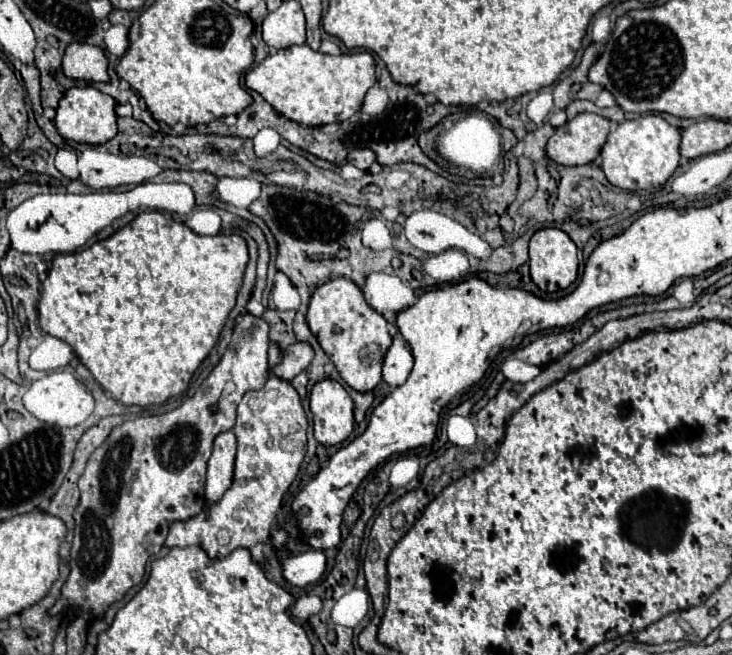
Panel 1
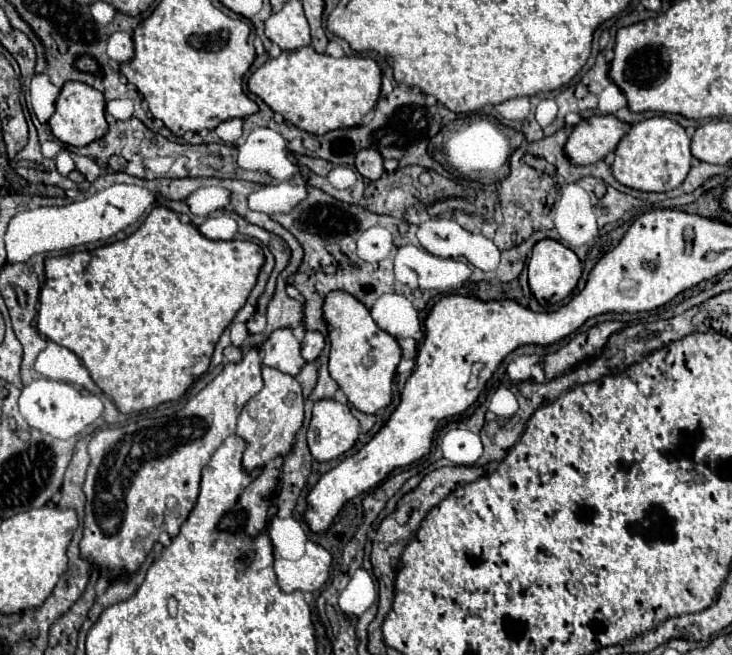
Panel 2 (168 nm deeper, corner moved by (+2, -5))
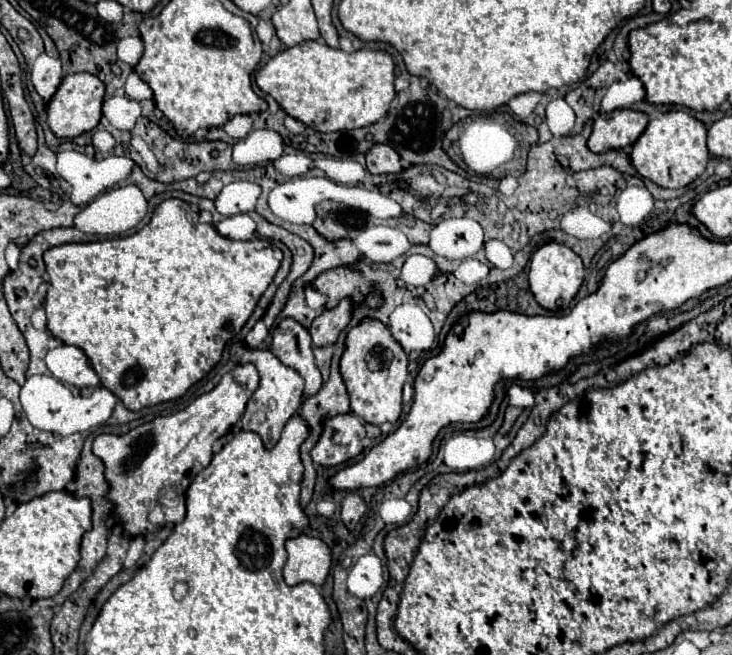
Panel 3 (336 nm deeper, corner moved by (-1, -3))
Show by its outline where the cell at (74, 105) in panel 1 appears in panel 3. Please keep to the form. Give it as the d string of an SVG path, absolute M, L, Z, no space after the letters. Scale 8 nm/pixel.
M92 73L66 75L58 91L46 105L48 127L52 129L56 137L64 137L64 139L72 139L86 131L92 131L100 123L100 117L102 117L102 99L104 99L104 83L96 75Z

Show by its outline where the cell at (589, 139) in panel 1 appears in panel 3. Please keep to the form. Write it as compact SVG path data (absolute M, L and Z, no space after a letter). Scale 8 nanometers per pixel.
M618 109L602 113L594 121L592 137L588 141L590 151L604 153L610 149L622 149L634 145L648 125L648 115L634 109Z

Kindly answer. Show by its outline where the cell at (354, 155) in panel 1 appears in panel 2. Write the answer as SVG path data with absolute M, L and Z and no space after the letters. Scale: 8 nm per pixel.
M361 149L355 157L355 167L363 177L367 177L371 181L379 179L381 173L385 171L383 169L383 159L381 159L379 151L375 151L375 149Z

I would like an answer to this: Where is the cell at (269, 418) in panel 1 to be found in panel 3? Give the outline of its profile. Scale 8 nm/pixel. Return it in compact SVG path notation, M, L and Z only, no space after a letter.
M236 345L234 353L240 357L240 361L248 361L256 365L260 373L260 385L254 391L252 399L246 405L246 411L242 415L242 429L256 431L266 447L274 447L274 443L280 439L280 433L288 419L300 409L302 405L302 391L304 391L304 379L292 369L286 367L270 349L248 349L244 345Z

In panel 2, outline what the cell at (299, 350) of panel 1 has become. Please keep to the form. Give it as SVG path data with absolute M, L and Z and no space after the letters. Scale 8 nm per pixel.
M307 331L305 339L301 341L301 351L303 351L305 363L315 361L315 359L319 357L323 345L325 345L325 337L323 337L321 333L317 333L317 331Z

